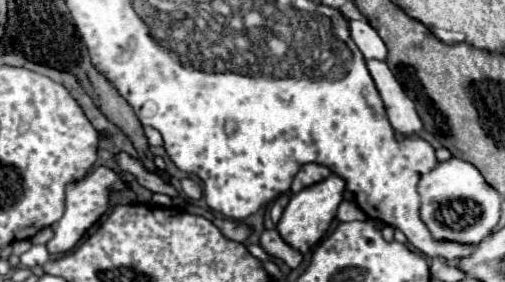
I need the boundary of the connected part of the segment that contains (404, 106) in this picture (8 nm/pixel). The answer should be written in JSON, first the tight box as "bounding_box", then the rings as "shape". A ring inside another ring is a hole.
{"bounding_box":[366,60,422,136],"shape":[[[366,60],[368,70],[374,78],[374,84],[384,100],[386,106],[386,114],[390,118],[390,124],[394,126],[396,132],[402,132],[406,136],[418,134],[422,130],[422,122],[416,114],[414,102],[410,98],[406,98],[406,92],[402,90],[402,86],[396,82],[394,74],[390,72],[390,68],[386,66],[386,62],[382,60]]]}

